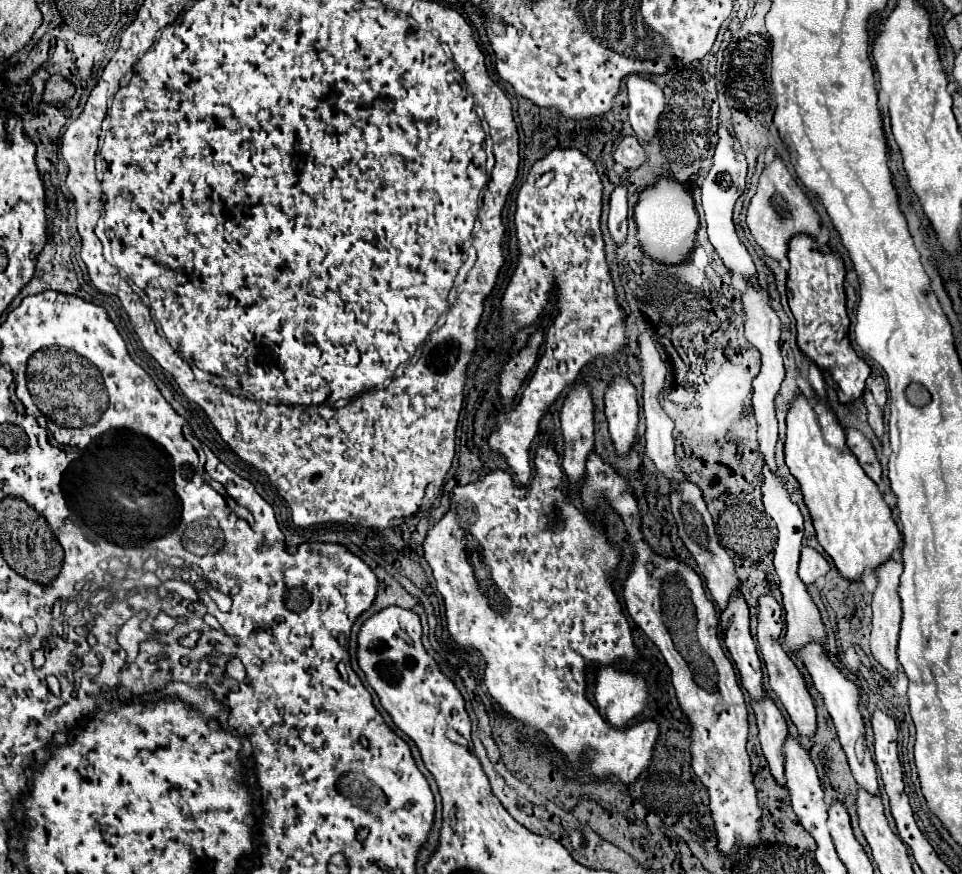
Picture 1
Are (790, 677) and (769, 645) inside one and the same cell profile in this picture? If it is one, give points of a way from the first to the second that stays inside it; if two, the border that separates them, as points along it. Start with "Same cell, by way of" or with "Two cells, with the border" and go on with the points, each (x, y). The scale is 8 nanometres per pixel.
Same cell, by way of (777, 661)

